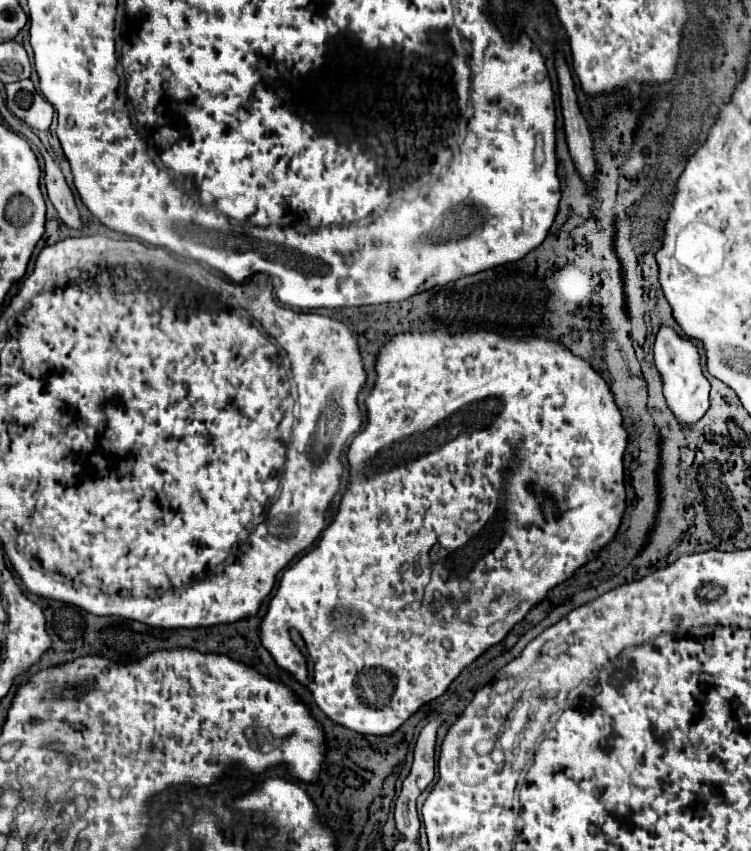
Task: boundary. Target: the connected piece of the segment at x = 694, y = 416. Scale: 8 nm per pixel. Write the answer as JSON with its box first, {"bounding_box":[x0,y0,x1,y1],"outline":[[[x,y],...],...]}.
{"bounding_box":[655,325,709,423],"outline":[[[661,325],[655,339],[655,365],[663,377],[663,395],[667,405],[681,423],[699,421],[709,409],[709,381],[701,369],[699,347],[693,339],[685,339],[671,327]]]}

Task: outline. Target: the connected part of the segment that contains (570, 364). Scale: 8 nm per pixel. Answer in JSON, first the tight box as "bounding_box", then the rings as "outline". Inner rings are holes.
{"bounding_box":[259,331,628,735],"outline":[[[441,331],[395,335],[379,353],[377,381],[365,405],[367,425],[355,435],[347,451],[347,457],[357,457],[357,469],[351,469],[351,479],[341,499],[339,511],[331,525],[323,531],[319,545],[283,571],[279,589],[269,601],[267,615],[261,623],[259,637],[263,647],[273,655],[281,669],[287,669],[297,677],[299,683],[311,689],[315,703],[329,719],[363,735],[391,735],[421,705],[445,693],[449,683],[485,649],[506,637],[513,625],[519,623],[525,613],[547,595],[551,587],[571,577],[613,539],[625,509],[623,451],[627,447],[628,434],[607,383],[591,369],[591,365],[587,365],[587,361],[571,355],[563,345],[553,341],[543,341],[537,337],[507,339],[487,331],[461,335],[445,335]],[[547,491],[561,507],[561,517],[555,521],[545,521],[539,509],[537,493]],[[435,571],[447,587],[447,603],[459,613],[463,609],[463,615],[439,617],[437,597],[431,603],[425,603],[425,587],[429,585]],[[301,641],[305,643],[307,651],[301,651]]]}

